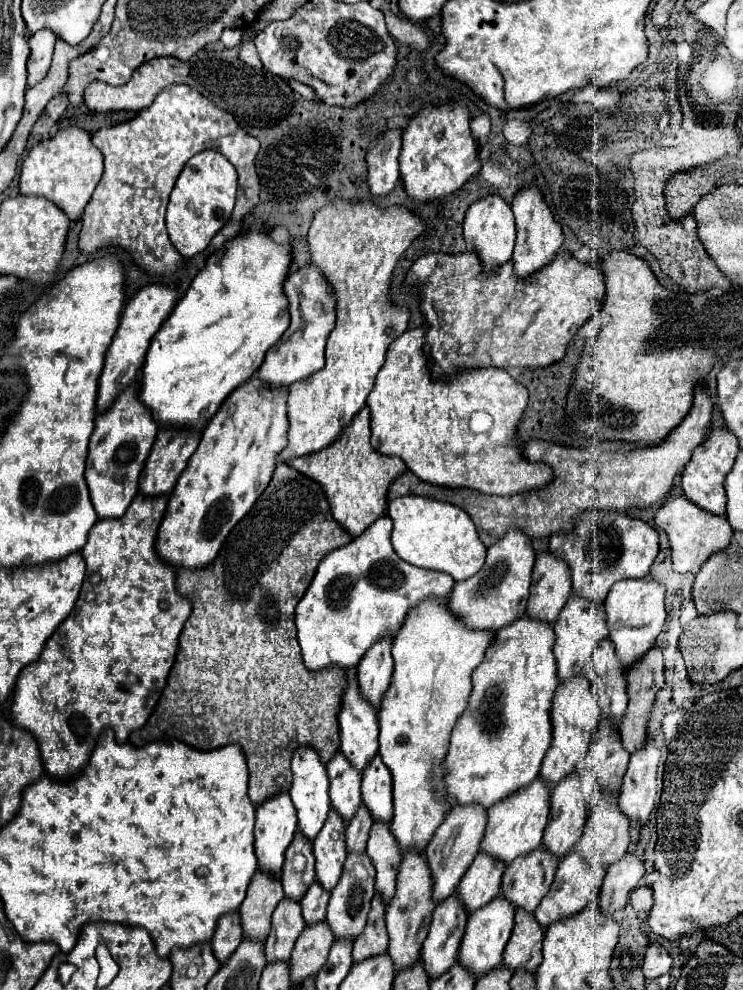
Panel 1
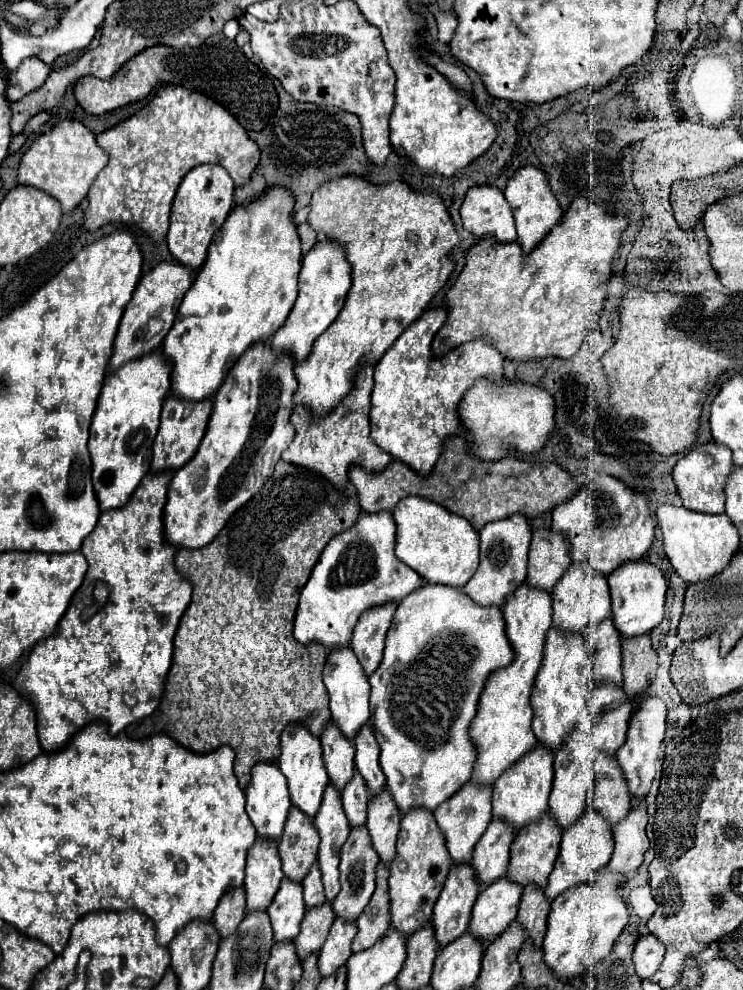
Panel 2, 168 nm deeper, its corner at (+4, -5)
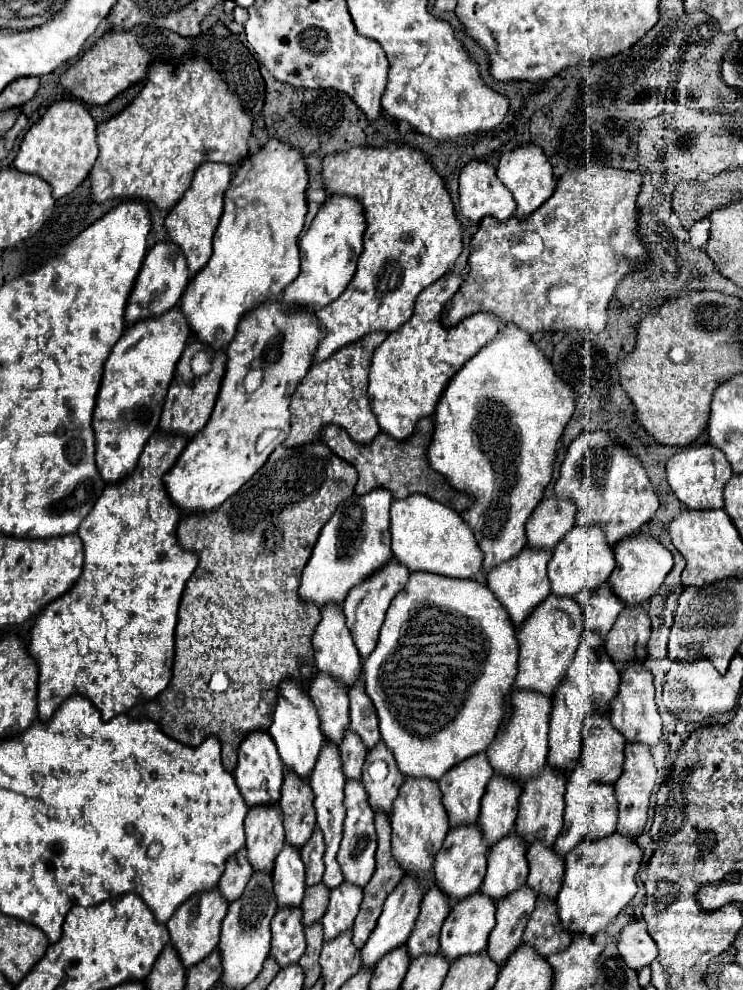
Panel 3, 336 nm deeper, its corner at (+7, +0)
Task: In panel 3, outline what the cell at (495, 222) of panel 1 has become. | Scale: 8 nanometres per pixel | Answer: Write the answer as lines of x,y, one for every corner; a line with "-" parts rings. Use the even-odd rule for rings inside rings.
472,161
460,173
460,213
470,221
494,217
504,223
514,215
516,203
512,193
496,177
492,165

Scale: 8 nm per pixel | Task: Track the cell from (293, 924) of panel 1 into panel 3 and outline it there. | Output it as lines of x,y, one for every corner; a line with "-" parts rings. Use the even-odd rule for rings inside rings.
284,845
280,855
276,857
272,881
278,909
300,907
304,897
304,863
298,849

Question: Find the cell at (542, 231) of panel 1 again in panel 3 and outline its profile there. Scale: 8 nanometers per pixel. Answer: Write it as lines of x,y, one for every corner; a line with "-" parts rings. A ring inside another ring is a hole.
522,145
510,153
504,153
500,157
500,165
498,165
498,179
504,183
504,187
514,195
514,201
518,205
516,209
516,217
520,221
528,219
530,213
534,213
540,205
544,205
554,189
556,189
556,179
554,179
554,173
552,173
552,165
548,163
546,155
542,153
540,147
536,145

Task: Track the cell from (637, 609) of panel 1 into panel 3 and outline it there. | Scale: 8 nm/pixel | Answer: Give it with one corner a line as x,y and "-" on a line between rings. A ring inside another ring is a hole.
640,533
634,539
622,539
620,543
616,543
614,557
616,557
616,567
608,577
608,585
626,607
646,607
672,569
670,551
660,541
652,539
646,533

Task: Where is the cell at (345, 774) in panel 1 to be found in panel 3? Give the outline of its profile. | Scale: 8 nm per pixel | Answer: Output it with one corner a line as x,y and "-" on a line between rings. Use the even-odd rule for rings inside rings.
318,673
310,681
310,697
320,717
320,729
330,743
340,745
344,731
350,723
348,719
348,695
338,683
326,673

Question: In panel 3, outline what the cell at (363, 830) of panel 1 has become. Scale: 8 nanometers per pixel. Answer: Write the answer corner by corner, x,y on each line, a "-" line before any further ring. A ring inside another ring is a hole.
346,729
344,741
340,745
340,757
342,757
342,771
346,779
360,779
362,765
366,759
366,749
358,735
352,735
350,729

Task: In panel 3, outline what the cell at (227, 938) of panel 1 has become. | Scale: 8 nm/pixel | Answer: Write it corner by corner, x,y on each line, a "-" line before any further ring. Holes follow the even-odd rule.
242,849
238,855
232,855
228,859
228,867
218,883
220,885
218,891
226,899
226,903
234,903
236,899
240,899
250,877
252,877
252,867
246,859
246,851

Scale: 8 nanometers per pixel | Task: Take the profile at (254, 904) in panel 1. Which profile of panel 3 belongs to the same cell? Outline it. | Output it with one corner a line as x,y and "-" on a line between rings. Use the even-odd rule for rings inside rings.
256,807
246,815
246,851
254,871
272,873
274,859
284,847
280,807

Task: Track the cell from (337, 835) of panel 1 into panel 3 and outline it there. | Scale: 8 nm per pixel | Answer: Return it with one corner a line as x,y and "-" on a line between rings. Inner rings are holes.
326,741
326,743
322,745
322,749
320,749
318,763
316,763
314,771
312,771
310,787
312,787
312,793
314,793
314,809
316,809
316,815
318,815
318,829
324,833
324,843
326,843
326,851
324,851
326,871
324,871
322,883
324,883
326,887
330,887
330,889
336,889
336,887
344,881
342,871
340,871
340,867
338,867
338,861
336,861
336,853
338,853
340,839
342,839
342,823
344,823
344,817
346,817
344,785
346,785
346,779
344,779
344,775
342,775
342,761
340,761
338,747

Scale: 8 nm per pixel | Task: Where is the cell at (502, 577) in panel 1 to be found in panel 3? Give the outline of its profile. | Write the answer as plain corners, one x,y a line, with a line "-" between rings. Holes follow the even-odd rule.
506,325
496,339
476,353
448,383
434,413
434,439
428,447
428,461
452,487
476,497
474,505
462,513
472,527
478,547
484,553
482,573
514,559
526,547
524,525
540,503
544,487
552,479
558,439
574,413
572,389
554,373
550,361
536,347
532,337
518,327

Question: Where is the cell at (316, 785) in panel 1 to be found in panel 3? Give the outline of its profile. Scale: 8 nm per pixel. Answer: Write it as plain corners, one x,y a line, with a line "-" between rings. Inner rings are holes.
296,681
282,683
280,693
278,693
278,705
274,711
274,721
268,729
268,733
272,735
272,739
278,747
278,753
280,753
284,767
290,773
298,775
300,779
310,781
312,767
316,765
316,759
320,755
320,747
324,745
324,735
320,731
320,721
318,721
318,715
316,715
316,709
314,709
310,697
302,691
300,685
296,685

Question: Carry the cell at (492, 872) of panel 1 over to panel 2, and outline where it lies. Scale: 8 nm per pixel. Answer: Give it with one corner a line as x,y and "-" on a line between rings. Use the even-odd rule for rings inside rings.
493,816
479,844
475,844
471,860
471,866
475,868
477,878
483,886
491,884
493,880
501,878
507,872
509,846
513,838
515,838
515,826

